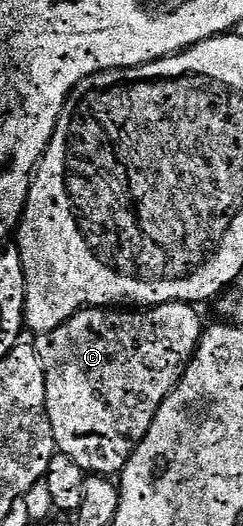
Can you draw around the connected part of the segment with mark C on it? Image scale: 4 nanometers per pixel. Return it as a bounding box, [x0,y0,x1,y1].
[36,302,204,476]

